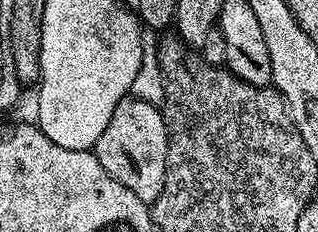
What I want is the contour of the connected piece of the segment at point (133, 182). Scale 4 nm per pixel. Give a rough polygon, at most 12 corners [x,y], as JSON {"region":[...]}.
{"region":[[116,104],[94,155],[128,192],[152,204],[168,156],[159,107]]}

